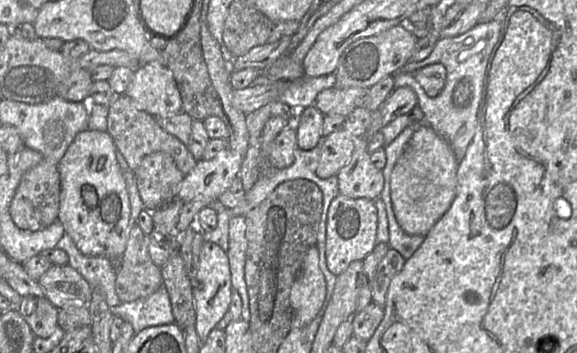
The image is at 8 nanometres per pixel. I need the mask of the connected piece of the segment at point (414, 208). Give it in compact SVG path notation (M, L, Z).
M430 126L417 127L391 174L390 195L395 218L409 235L426 236L451 206L457 183L459 161L448 144Z

